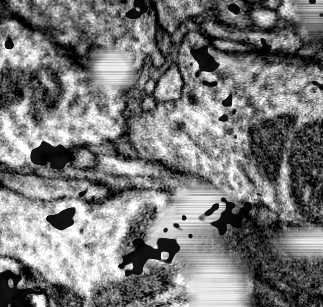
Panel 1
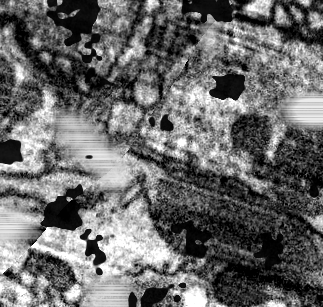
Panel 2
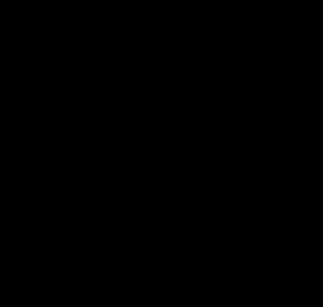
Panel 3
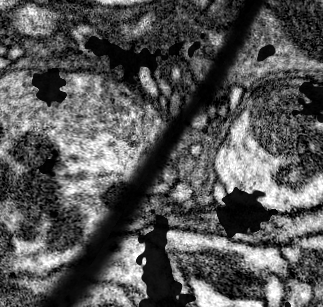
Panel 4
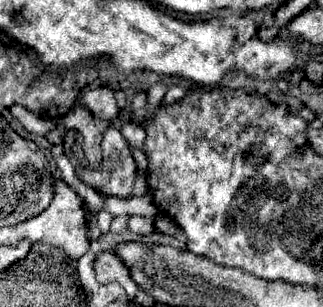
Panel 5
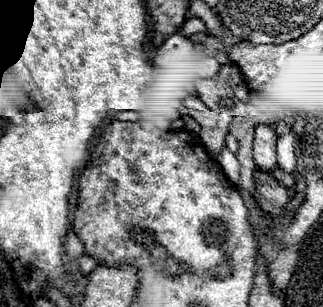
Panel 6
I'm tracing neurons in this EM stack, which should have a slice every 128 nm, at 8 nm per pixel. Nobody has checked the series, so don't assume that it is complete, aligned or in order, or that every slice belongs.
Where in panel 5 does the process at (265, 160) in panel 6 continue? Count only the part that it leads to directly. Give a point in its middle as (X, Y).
(109, 268)

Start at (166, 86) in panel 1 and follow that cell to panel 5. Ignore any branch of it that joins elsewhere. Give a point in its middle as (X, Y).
(101, 101)

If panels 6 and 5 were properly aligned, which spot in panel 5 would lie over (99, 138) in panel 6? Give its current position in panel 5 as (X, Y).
(188, 108)

